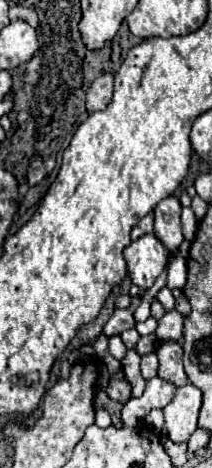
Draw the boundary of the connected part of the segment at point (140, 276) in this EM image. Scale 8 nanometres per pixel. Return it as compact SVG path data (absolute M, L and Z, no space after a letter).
M143 235L123 251L123 257L131 281L141 289L149 289L163 273L169 251L155 235Z

